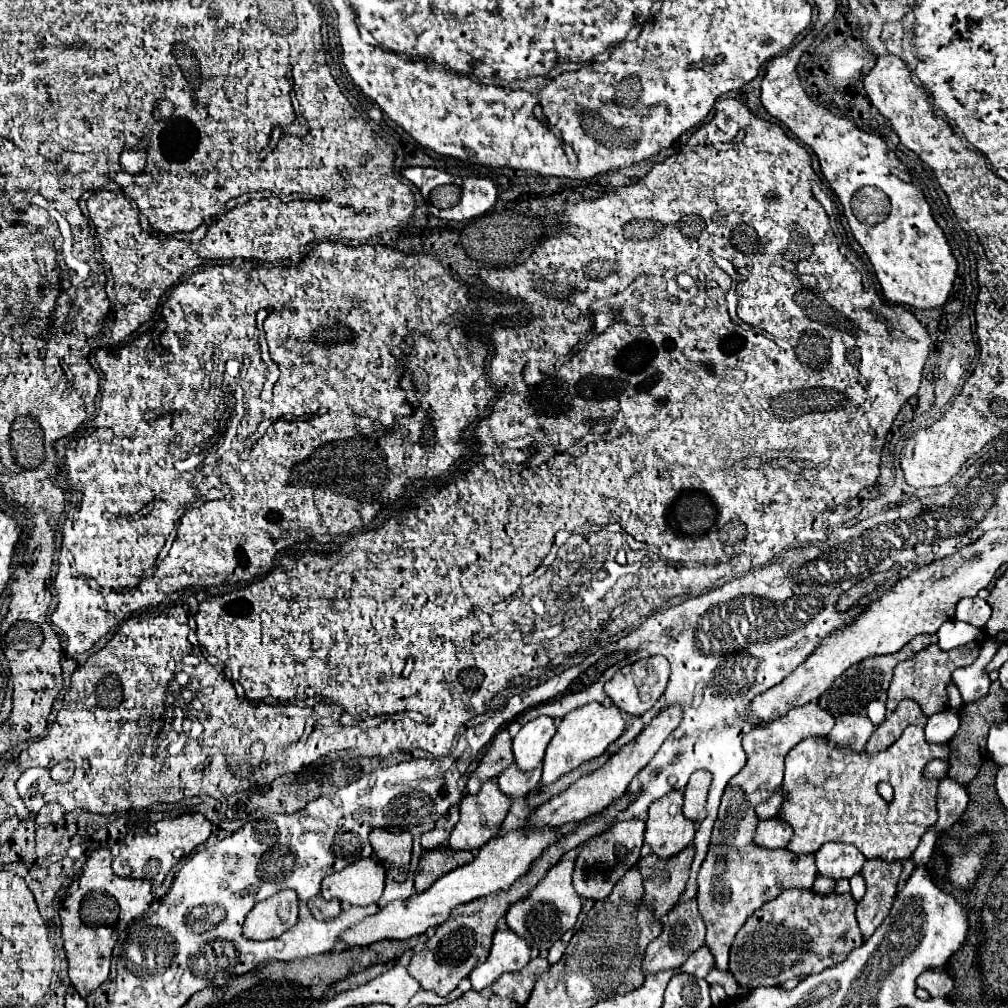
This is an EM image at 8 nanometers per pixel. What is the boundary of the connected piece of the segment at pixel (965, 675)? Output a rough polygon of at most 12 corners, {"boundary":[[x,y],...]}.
{"boundary":[[985,640],[971,666],[957,668],[957,684],[963,704],[987,696],[991,680],[985,666],[997,646]]}

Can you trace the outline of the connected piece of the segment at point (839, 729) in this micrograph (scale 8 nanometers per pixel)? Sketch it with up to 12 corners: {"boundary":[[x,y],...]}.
{"boundary":[[863,714],[839,716],[827,740],[863,752],[875,726]]}

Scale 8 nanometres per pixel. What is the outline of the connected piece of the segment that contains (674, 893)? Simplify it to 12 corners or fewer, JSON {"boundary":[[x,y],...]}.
{"boundary":[[693,848],[667,860],[649,854],[637,870],[645,888],[641,904],[655,920],[679,902]]}

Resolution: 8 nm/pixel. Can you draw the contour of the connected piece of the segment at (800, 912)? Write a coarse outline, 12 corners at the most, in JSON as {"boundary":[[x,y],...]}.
{"boundary":[[787,890],[747,918],[729,970],[747,988],[841,964],[855,898]]}

